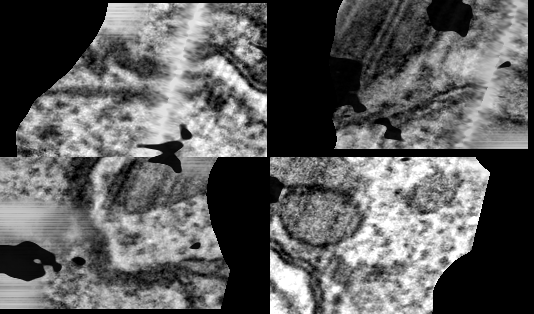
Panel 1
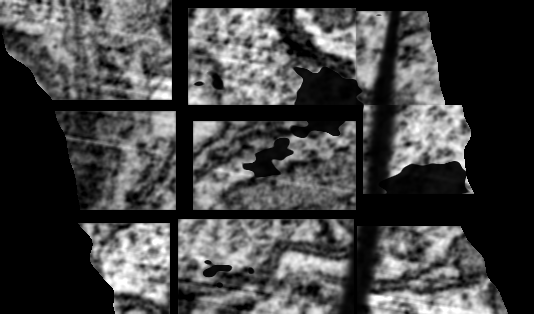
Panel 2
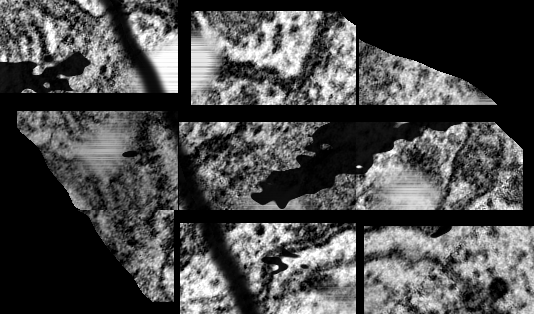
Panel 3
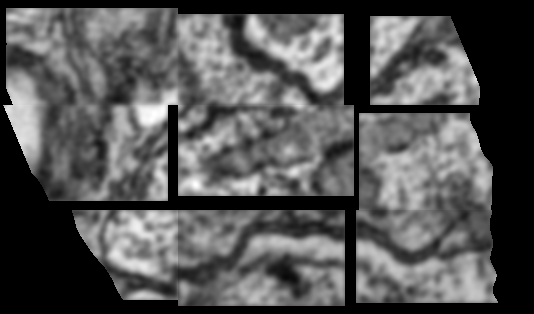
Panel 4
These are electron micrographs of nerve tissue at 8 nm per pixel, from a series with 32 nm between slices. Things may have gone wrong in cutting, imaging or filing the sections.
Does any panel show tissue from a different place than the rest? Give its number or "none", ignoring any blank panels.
none

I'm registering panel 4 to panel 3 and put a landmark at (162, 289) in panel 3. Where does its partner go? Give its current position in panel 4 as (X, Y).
(99, 239)

